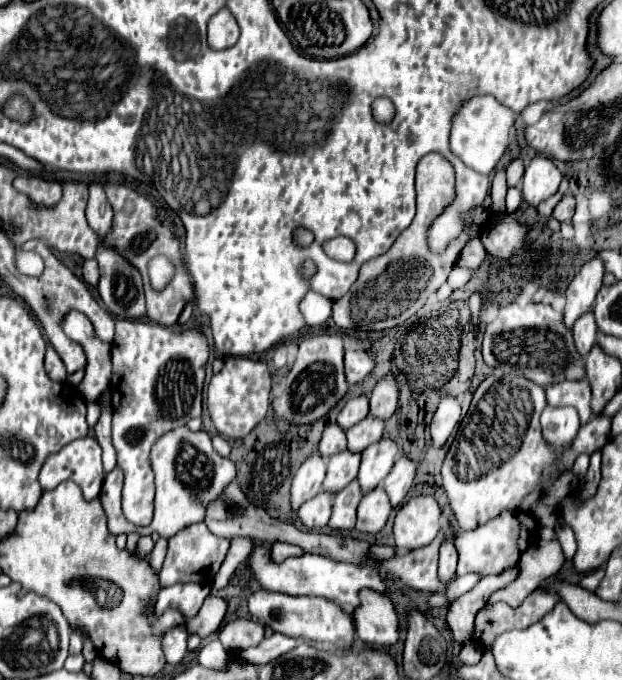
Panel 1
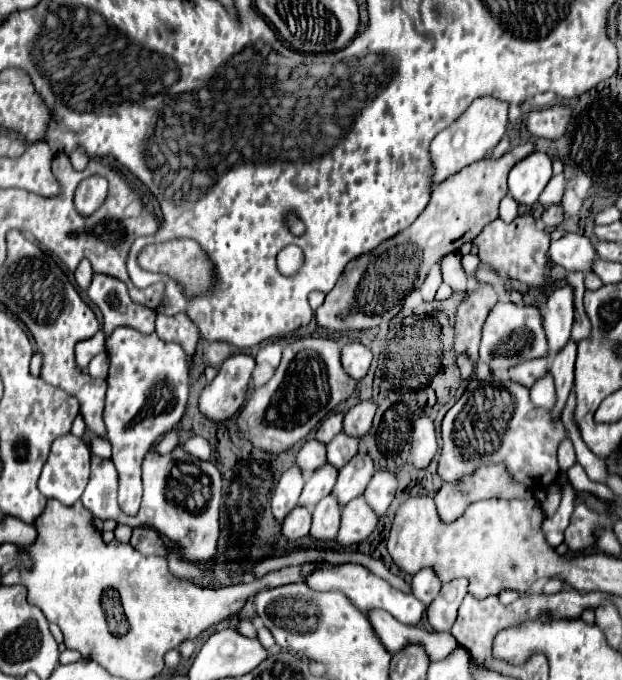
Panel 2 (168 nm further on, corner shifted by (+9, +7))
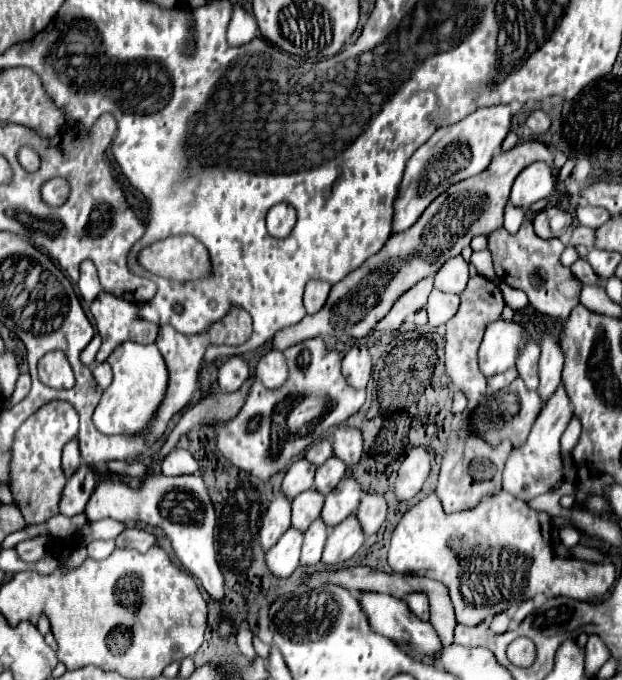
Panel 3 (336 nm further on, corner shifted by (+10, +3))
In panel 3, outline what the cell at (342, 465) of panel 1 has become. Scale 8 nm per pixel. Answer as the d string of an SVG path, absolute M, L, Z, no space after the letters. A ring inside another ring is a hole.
M312 489L296 495L296 499L292 501L292 527L306 531L310 523L316 517L320 517L322 505L324 505L324 495L316 495L316 491Z

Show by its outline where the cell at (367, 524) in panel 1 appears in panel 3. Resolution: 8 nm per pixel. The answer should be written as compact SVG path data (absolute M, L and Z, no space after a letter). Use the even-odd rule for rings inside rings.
M352 513L344 523L336 525L326 541L322 563L326 565L338 565L342 561L348 561L366 541L364 529L360 527L360 521L356 519L356 513Z

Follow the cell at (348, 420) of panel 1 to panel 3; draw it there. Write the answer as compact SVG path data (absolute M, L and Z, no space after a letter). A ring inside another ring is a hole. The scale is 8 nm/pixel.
M320 439L306 451L306 459L312 461L314 465L322 465L332 453L334 453L332 451L332 443L328 439Z

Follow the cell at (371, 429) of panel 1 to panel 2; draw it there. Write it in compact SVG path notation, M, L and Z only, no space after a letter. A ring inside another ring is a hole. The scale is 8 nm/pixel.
M339 433L329 445L327 445L327 465L341 469L357 455L357 443L359 439L349 439L349 435Z

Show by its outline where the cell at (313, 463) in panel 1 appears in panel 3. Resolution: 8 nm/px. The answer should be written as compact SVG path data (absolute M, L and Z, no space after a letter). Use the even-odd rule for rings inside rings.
M280 493L270 503L262 521L262 529L260 529L262 549L268 551L284 535L288 527L290 527L290 499L284 493Z

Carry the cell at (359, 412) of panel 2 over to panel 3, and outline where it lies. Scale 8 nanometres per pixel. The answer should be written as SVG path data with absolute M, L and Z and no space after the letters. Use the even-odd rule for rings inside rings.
M340 425L332 433L332 445L334 445L334 455L340 457L348 467L356 465L362 457L362 431L358 427L348 427Z

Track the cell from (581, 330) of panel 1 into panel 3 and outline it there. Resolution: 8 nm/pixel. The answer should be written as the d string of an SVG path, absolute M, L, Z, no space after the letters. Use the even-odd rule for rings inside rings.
M560 383L554 395L546 399L546 405L538 415L538 419L534 421L526 443L520 449L514 449L512 455L508 457L508 463L504 469L504 491L508 491L510 495L522 501L530 501L562 481L564 465L560 457L560 435L564 433L570 419L572 419L570 399L568 399L568 393L564 391L564 383Z

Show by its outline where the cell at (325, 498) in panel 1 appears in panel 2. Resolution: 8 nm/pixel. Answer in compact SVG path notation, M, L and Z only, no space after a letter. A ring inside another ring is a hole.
M295 507L285 517L283 527L281 527L281 535L287 541L299 541L299 539L303 539L309 533L309 527L311 527L311 511Z

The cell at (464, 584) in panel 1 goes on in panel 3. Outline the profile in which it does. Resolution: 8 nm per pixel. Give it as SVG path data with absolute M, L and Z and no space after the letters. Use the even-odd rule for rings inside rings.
M362 591L358 601L360 601L360 607L364 609L364 613L366 613L366 617L368 617L370 627L372 627L376 633L382 633L382 635L386 635L388 639L394 639L394 641L398 641L398 643L402 643L402 645L406 645L406 643L412 645L412 649L414 649L414 651L410 653L412 659L424 661L424 659L434 657L434 655L440 651L442 643L440 643L440 639L438 639L434 627L432 627L430 623L426 623L426 621L416 619L416 615L412 615L412 611L408 611L408 605L404 603L404 599L396 599L396 597L392 597L392 595L374 593L374 591Z

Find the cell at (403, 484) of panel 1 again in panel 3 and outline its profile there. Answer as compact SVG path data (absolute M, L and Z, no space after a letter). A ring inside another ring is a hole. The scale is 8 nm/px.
M378 493L362 495L360 507L358 507L358 519L366 535L374 535L382 527L382 523L386 521L386 513L388 513L388 503L384 495L378 495Z

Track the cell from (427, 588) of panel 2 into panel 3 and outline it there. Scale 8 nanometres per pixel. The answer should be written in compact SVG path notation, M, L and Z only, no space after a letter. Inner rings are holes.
M412 593L406 595L406 603L412 613L416 613L420 619L428 621L428 597L424 593Z

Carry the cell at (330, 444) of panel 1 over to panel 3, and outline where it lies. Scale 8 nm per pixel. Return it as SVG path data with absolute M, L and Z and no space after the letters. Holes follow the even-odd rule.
M298 459L288 471L286 477L282 481L282 493L288 499L294 499L298 493L306 491L308 487L312 487L312 475L316 473L316 467L312 467L308 463L308 459Z

